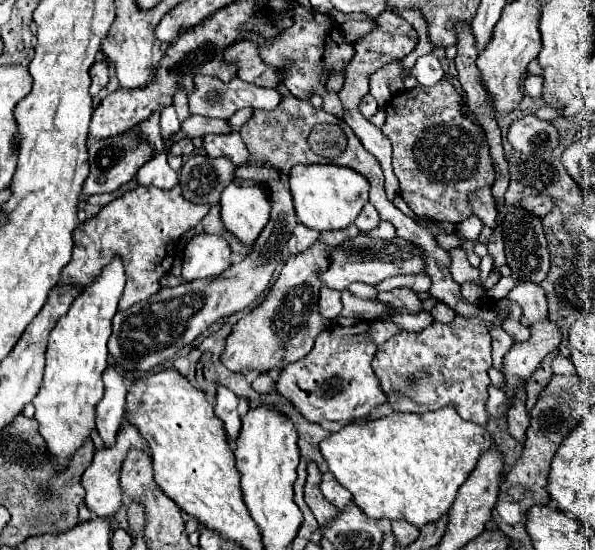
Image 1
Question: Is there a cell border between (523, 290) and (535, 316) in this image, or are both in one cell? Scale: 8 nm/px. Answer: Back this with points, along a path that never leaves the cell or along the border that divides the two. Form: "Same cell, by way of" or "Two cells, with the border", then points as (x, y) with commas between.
Same cell, by way of (528, 303)

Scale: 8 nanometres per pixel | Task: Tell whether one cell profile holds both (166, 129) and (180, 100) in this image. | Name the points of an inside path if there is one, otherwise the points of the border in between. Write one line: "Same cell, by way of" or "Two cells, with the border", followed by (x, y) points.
Two cells, with the border (173, 103), (176, 106), (176, 109), (178, 110), (178, 117), (180, 123)

